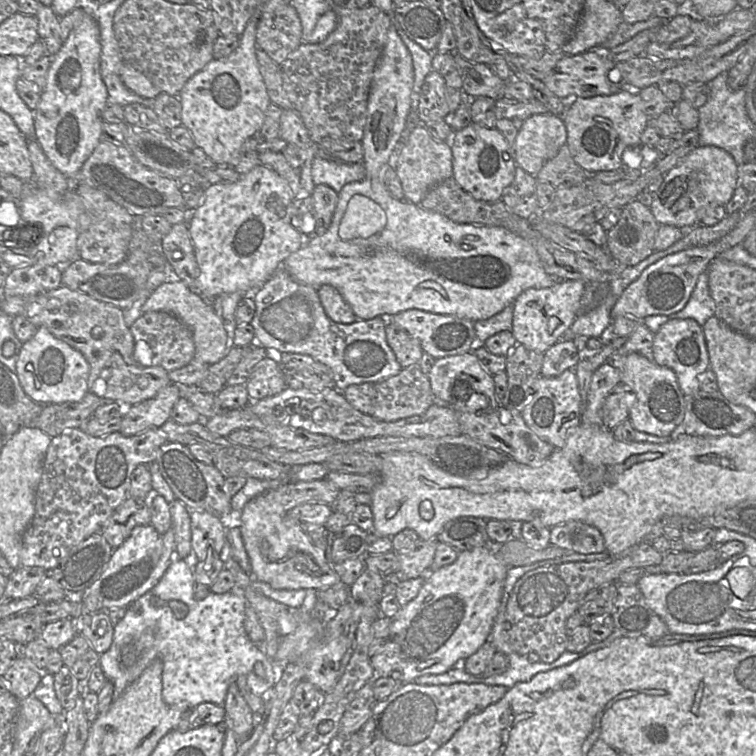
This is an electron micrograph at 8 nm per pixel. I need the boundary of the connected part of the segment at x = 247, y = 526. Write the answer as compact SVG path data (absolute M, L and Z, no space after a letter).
M265 493L251 499L244 506L240 513L240 521L244 547L257 580L277 590L315 589L319 591L340 583L339 575L324 554L316 548L308 533L287 519L285 514L272 512L272 505L266 499Z

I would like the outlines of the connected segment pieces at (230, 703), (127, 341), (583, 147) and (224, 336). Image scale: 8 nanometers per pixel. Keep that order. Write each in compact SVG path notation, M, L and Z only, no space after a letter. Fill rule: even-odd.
M232 682L227 690L224 702L225 721L224 726L231 729L238 737L239 742L243 742L249 737L258 721L256 716L241 695L236 682Z
M60 285L55 290L35 296L2 296L1 311L12 317L23 316L37 328L47 328L56 338L79 351L90 366L88 391L93 393L94 382L100 377L107 384L104 400L122 406L135 405L153 398L172 383L162 367L145 367L136 360L133 335L124 322L123 310L117 306ZM109 316L116 317L115 325L107 323Z
M620 90L611 95L577 97L563 112L566 144L574 161L588 173L616 170L621 167L623 152L641 142L648 119L638 93Z
M171 277L168 281L162 283L146 300L142 306L142 313L152 311L171 313L192 331L195 344L195 354L192 361L208 365L217 363L233 347L231 346L232 328L224 323L212 304L193 293L184 282L176 277Z

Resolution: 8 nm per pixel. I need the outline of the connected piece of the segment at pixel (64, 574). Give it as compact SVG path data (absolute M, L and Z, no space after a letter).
M97 532L73 548L61 563L48 571L66 592L83 592L106 568L114 548Z

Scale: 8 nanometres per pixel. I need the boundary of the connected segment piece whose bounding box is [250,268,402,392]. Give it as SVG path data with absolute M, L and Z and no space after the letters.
M283 268L256 290L252 298L256 309L250 324L255 331L255 341L266 349L267 357L278 363L282 353L309 355L331 369L335 389L340 392L351 385L376 384L402 370L387 343L385 318L357 319L351 324L336 323L326 315L318 290L294 280Z

